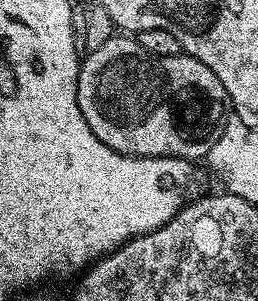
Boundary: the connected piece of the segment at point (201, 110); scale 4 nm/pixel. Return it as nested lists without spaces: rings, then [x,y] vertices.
[[[112,35],[97,51],[82,58],[75,94],[85,123],[89,123],[93,135],[97,135],[105,147],[126,157],[183,157],[190,162],[194,162],[195,157],[206,158],[213,143],[220,140],[217,126],[225,117],[223,105],[225,109],[228,104],[221,79],[217,79],[205,63],[186,55],[158,57],[147,53],[131,35]]]

